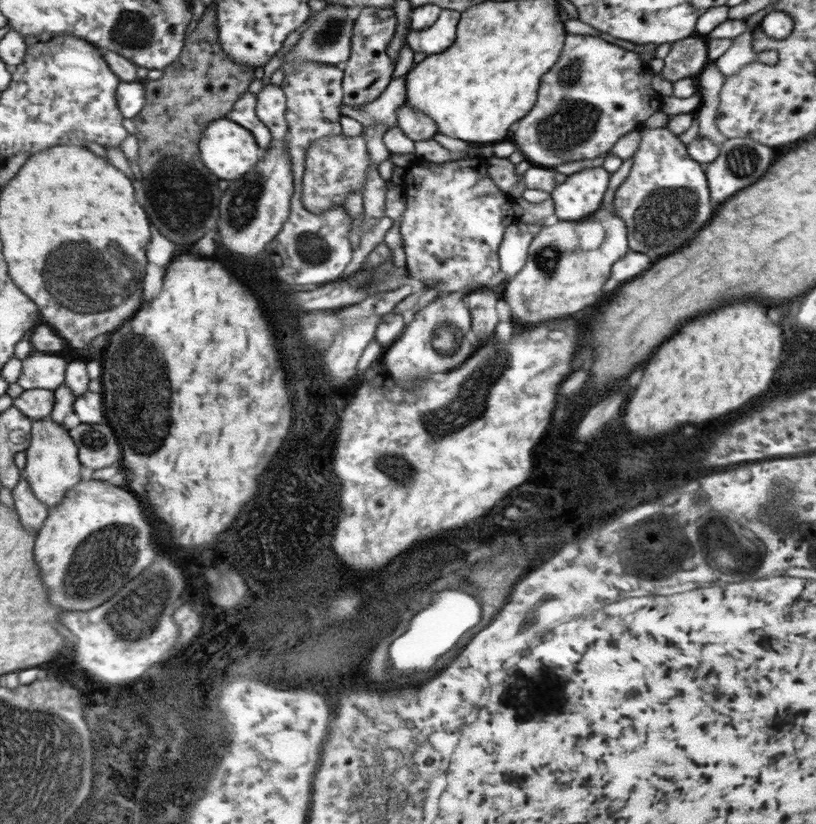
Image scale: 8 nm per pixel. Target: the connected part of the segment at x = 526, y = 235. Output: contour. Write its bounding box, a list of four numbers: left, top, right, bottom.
[499,223,533,283]

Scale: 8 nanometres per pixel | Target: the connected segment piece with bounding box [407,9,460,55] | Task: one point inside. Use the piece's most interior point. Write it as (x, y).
(439, 37)

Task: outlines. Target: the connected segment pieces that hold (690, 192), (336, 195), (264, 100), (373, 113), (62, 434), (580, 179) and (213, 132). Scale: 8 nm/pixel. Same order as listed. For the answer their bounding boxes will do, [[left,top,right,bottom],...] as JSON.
[[613,127,712,262],[305,133,372,214],[258,84,291,141],[341,74,407,131],[24,418,84,508],[552,167,610,222],[200,118,265,182]]

